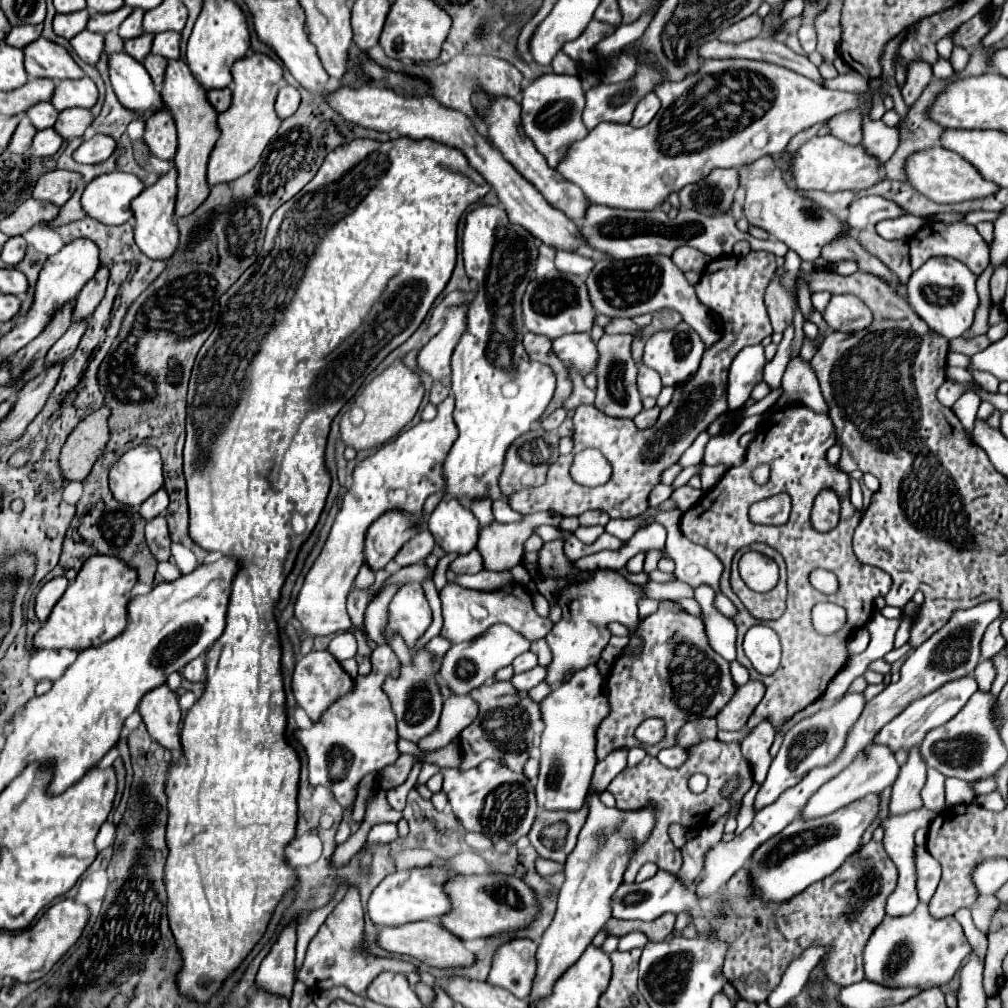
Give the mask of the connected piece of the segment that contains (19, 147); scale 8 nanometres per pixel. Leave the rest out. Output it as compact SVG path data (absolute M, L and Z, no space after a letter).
M24 116L18 124L18 130L14 130L14 138L10 140L10 146L8 146L8 152L14 152L14 154L24 154L28 148L30 148L30 142L32 142L32 136L36 134L36 128L30 124L30 120Z

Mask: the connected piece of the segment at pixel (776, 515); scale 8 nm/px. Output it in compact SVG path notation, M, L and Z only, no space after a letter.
M776 494L766 500L756 502L750 508L750 520L758 524L772 524L780 526L788 518L788 508L790 508L790 496L788 494Z

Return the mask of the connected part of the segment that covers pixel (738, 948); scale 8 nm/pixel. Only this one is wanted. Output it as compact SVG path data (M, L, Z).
M868 842L822 882L814 882L794 900L766 902L750 878L748 866L730 878L726 896L730 898L724 918L716 924L722 938L730 942L724 962L724 976L736 988L738 996L748 1002L764 1002L780 984L786 968L804 950L822 946L828 952L822 958L824 978L850 986L864 980L862 948L872 930L882 922L888 894L894 890L898 870L882 848L882 842Z

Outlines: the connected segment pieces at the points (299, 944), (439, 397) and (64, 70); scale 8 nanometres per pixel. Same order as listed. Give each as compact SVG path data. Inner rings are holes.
M341 883L338 886L337 892L330 902L321 909L311 913L306 920L301 922L297 928L297 942L296 942L296 958L295 969L296 973L301 968L306 950L310 940L318 932L320 926L324 923L328 915L333 911L336 905L344 898L348 890L347 883Z
M434 384L432 386L432 390L430 390L429 401L434 406L439 405L446 396L450 394L450 390L446 388L446 386L442 386L442 384Z
M46 38L34 40L30 46L24 48L24 66L28 76L32 78L52 78L52 80L64 80L64 78L82 78L84 72L80 66L72 60L72 56L66 52L64 46L54 44Z

